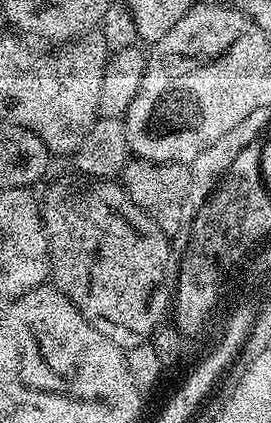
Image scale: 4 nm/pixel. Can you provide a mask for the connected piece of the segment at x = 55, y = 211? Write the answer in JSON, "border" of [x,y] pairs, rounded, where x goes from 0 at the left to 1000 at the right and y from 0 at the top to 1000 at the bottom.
{"border":[[[314,418],[284,426],[299,428],[210,428],[170,452],[166,466],[159,456],[148,468],[151,525],[166,530],[166,553],[181,558],[181,622],[192,671],[221,683],[232,700],[314,747],[321,764],[336,764],[336,773],[351,773],[351,783],[365,783],[365,792],[395,792],[395,801],[410,801],[410,811],[424,811],[454,827],[539,813],[561,799],[583,768],[613,757],[609,738],[620,730],[627,738],[646,712],[661,617],[646,598],[638,608],[642,582],[620,556],[579,534],[572,518],[557,518],[557,508],[542,508],[524,494],[498,489],[498,480],[483,480],[469,452],[428,426],[365,418]]]}

